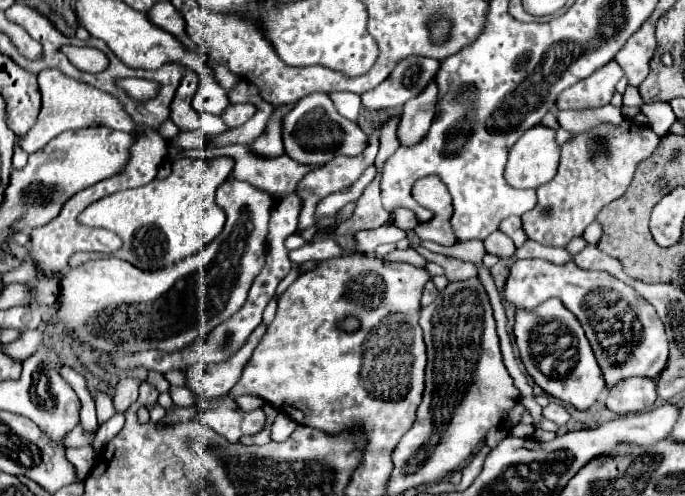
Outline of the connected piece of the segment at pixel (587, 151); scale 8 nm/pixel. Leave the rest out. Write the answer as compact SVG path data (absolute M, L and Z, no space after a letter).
M623 119L619 125L601 123L585 133L575 133L561 147L557 175L537 189L539 201L535 209L521 217L527 237L541 245L565 247L573 237L583 235L597 213L625 193L637 163L647 159L657 143L659 137L653 129L647 125L639 127L633 119Z

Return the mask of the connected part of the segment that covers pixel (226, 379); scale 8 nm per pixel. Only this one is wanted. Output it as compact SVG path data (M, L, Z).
M259 325L253 335L249 337L249 341L243 345L241 351L237 351L237 355L233 355L233 359L213 365L213 363L201 363L195 365L191 369L187 369L187 379L189 379L189 387L201 397L201 399L215 399L217 395L225 395L233 389L233 385L239 381L243 367L247 365L253 349L257 347L257 343L261 341L265 333L265 325Z

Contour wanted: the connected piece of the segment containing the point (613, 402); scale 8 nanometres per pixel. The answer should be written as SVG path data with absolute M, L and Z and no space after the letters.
M633 377L619 381L615 387L609 389L607 395L607 409L617 415L641 413L653 409L657 403L657 389L655 383L647 377Z

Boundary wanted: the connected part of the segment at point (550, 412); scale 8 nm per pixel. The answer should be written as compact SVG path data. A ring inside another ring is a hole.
M549 403L545 409L543 409L543 417L547 417L547 419L551 419L553 423L557 423L559 427L561 425L565 425L567 421L569 421L569 413L567 413L567 409L563 407L563 405L559 405L559 403Z

